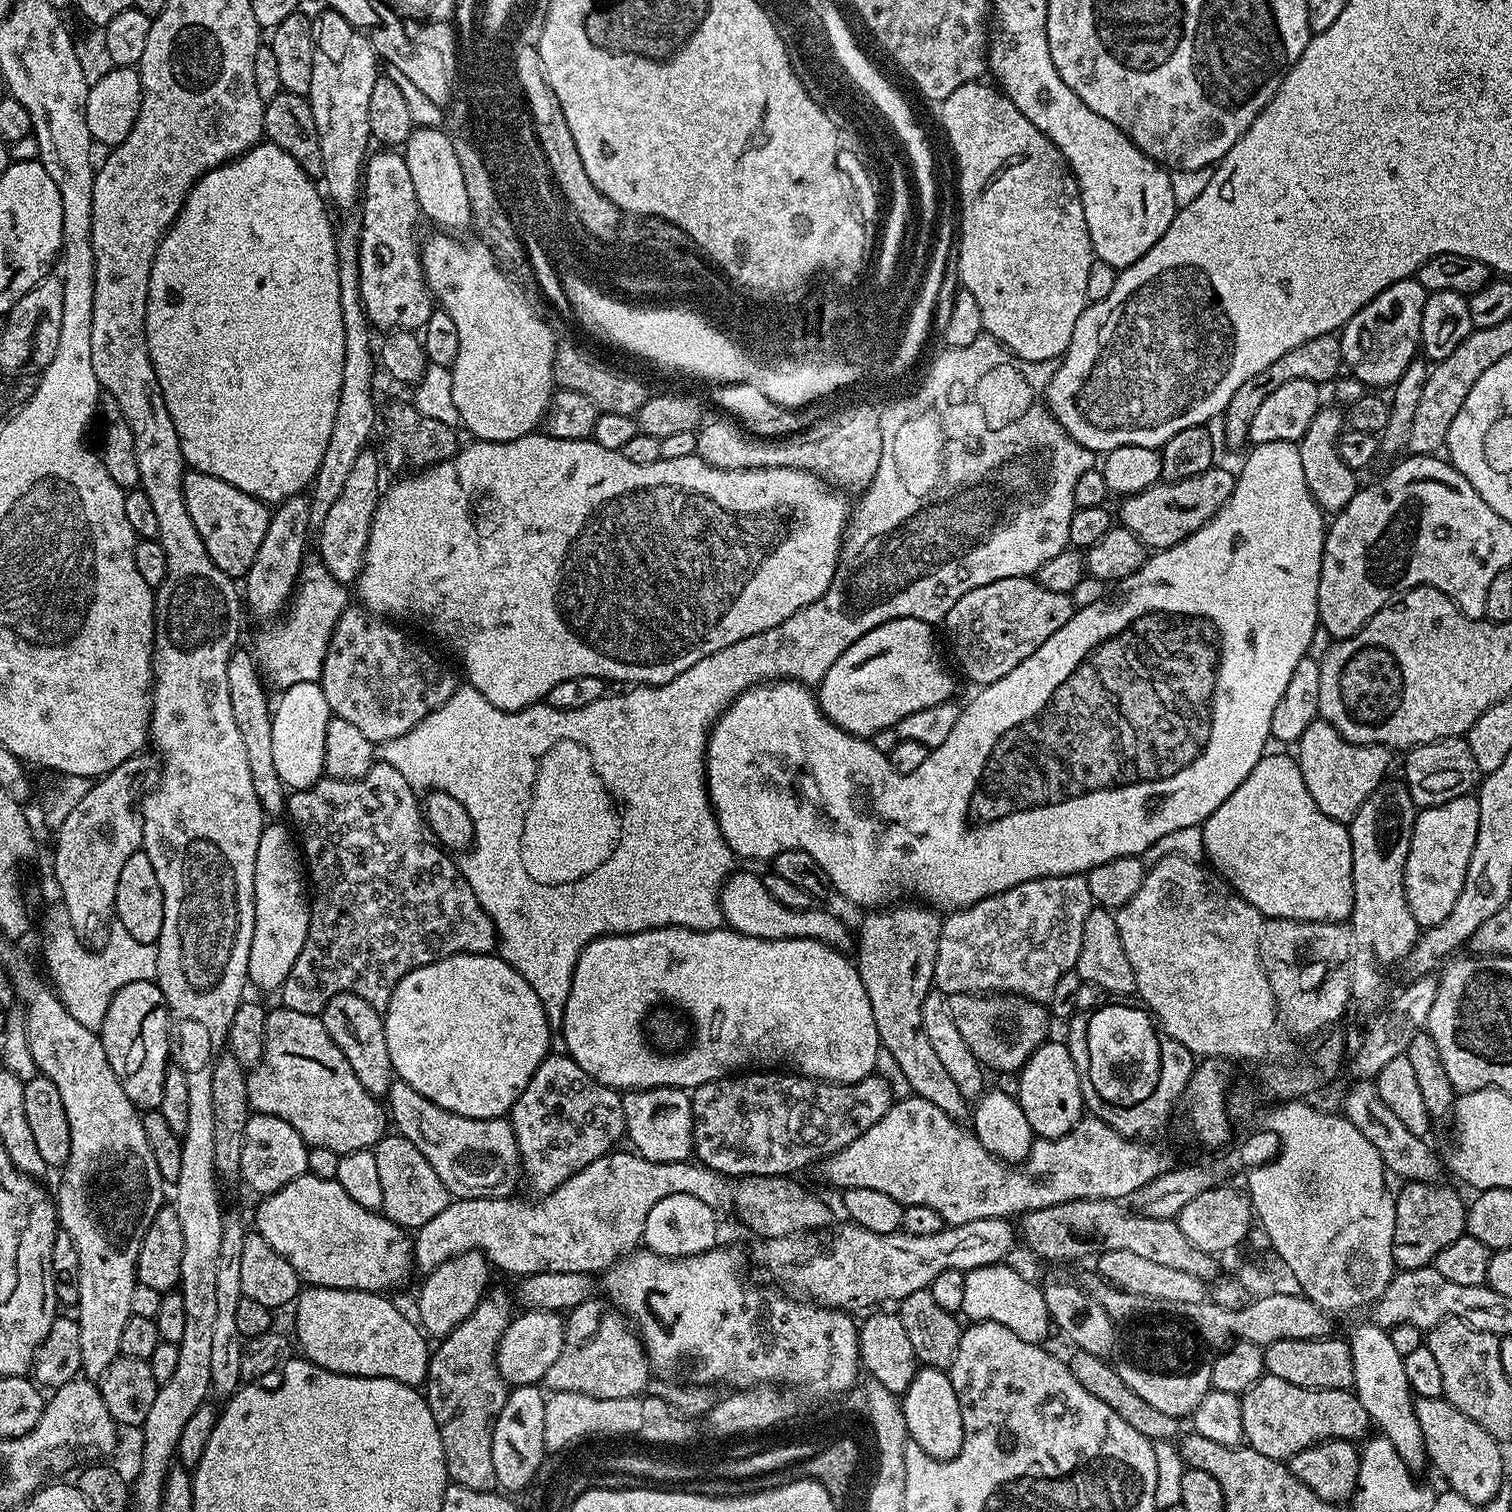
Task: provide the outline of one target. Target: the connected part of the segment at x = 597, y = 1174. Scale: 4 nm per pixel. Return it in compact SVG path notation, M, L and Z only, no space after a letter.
M619 1151L598 1157L533 1204L506 1196L453 1199L442 1214L415 1229L415 1267L427 1274L458 1254L478 1251L487 1256L493 1269L513 1272L516 1278L539 1272L600 1274L641 1243L646 1217L662 1198L690 1194L690 1198L706 1202L713 1210L733 1203L734 1188L729 1177L699 1162L650 1162L635 1151Z

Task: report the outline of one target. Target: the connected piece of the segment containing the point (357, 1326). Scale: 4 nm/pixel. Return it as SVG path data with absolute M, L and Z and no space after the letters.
M305 1287L294 1301L295 1343L313 1364L343 1376L390 1378L420 1386L428 1379L430 1344L411 1315L399 1312L379 1292L355 1292L349 1288Z

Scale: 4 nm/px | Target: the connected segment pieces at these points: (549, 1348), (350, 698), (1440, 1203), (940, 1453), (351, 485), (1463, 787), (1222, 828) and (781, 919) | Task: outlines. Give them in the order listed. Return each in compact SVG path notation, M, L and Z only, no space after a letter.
M524 1310L513 1315L512 1321L508 1323L498 1342L496 1351L496 1365L505 1384L509 1386L539 1385L543 1381L546 1370L550 1370L558 1354L562 1354L564 1321L565 1317L559 1312Z
M349 605L335 624L323 662L320 685L326 695L328 708L333 715L353 723L373 744L381 744L408 733L426 714L444 705L458 687L458 681L448 669L397 628L389 621L373 618L368 609L362 606Z
M1413 1180L1403 1185L1401 1192L1395 1193L1396 1217L1394 1218L1394 1242L1392 1253L1397 1269L1427 1268L1435 1261L1436 1255L1454 1238L1465 1235L1468 1227L1466 1200L1463 1200L1444 1182L1427 1184L1421 1180Z
M921 1367L916 1377L910 1382L910 1386L902 1393L902 1407L906 1418L906 1430L911 1443L916 1444L926 1454L939 1460L954 1458L962 1450L964 1431L962 1430L962 1410L958 1406L958 1394L954 1394L952 1379L948 1377L947 1371L942 1368Z
M366 450L358 454L354 467L350 469L350 475L346 477L346 483L342 485L342 494L338 494L334 506L330 506L326 518L318 525L318 532L320 532L319 563L324 564L328 573L339 584L345 586L355 582L364 568L364 551L368 548L370 526L374 518L374 510L382 495L380 468L382 472L382 460L377 453L375 456L372 450Z
M1459 736L1420 744L1417 748L1407 749L1405 756L1408 757L1404 760L1402 779L1417 809L1442 806L1442 802L1469 795L1482 776L1478 762L1474 762L1474 754L1470 754L1467 739Z
M1280 752L1274 753L1273 756L1272 753L1264 755L1258 762L1258 766L1254 766L1254 770L1246 774L1246 782L1242 782L1242 786L1238 786L1238 790L1234 790L1234 794L1230 794L1230 798L1226 798L1226 802L1222 802L1222 806L1218 806L1214 814L1210 814L1210 818L1204 821L1202 827L1204 855L1207 863L1214 869L1216 875L1222 877L1243 900L1250 902L1250 906L1260 911L1261 916L1274 920L1309 920L1310 922L1334 922L1335 924L1347 921L1351 917L1352 839L1348 828L1341 821L1330 818L1322 814L1322 810L1318 810L1318 802L1310 798L1310 790L1306 790L1306 782L1302 782L1302 770L1293 757L1291 760L1290 757L1283 756Z
M733 871L732 875L724 881L724 885L720 888L720 909L724 915L724 923L731 931L740 932L743 936L753 936L754 938L762 938L763 940L821 940L824 944L828 944L831 948L839 948L848 950L853 947L854 936L848 933L848 928L835 916L832 912L823 912L819 906L813 906L806 910L798 910L782 906L782 902L778 902L768 889L765 881L760 881L752 872Z

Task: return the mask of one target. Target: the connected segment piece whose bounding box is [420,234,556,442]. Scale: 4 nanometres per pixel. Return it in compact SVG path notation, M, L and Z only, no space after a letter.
M436 234L423 241L420 261L424 267L424 281L439 307L454 318L458 326L458 358L452 364L454 406L458 406L459 423L465 424L476 440L510 442L533 435L541 427L548 402L554 391L552 363L556 357L553 330L544 319L536 324L510 293L508 284L496 273L490 250L484 243L475 242L467 248L452 234Z

